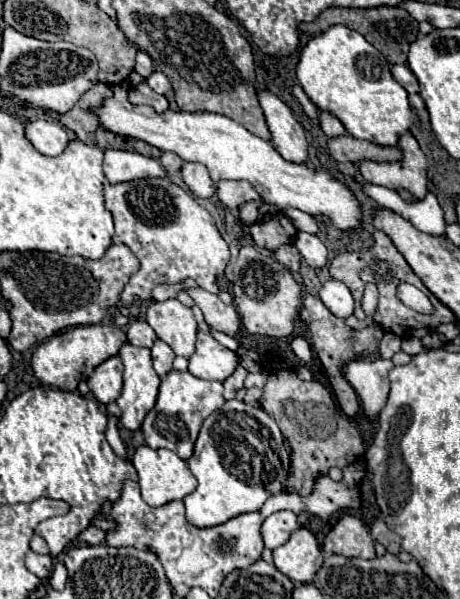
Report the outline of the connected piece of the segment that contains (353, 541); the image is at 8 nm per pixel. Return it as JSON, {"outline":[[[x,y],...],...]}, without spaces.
{"outline":[[[345,515],[333,525],[333,529],[323,539],[323,549],[345,557],[375,557],[373,537],[369,535],[365,523],[353,515]]]}

